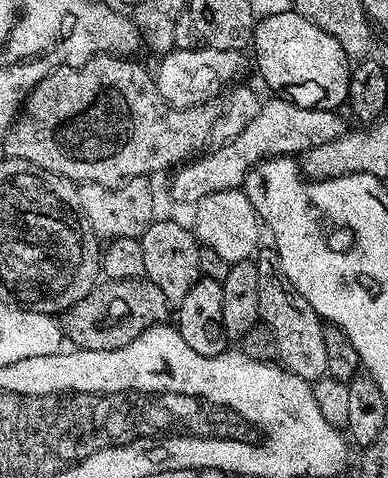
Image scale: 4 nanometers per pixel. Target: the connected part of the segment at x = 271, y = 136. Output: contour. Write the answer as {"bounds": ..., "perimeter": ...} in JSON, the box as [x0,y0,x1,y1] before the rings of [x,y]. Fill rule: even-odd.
{"bounds":[170,96,348,204],"perimeter":[[[274,96],[271,102],[263,101],[260,112],[256,112],[256,117],[244,132],[231,138],[228,144],[213,147],[209,151],[211,154],[203,153],[177,167],[170,182],[170,194],[178,202],[196,204],[204,200],[204,196],[212,196],[212,192],[237,190],[246,182],[248,172],[260,161],[275,156],[298,156],[320,144],[334,142],[348,130],[340,115],[333,110],[300,108],[282,96]]]}

